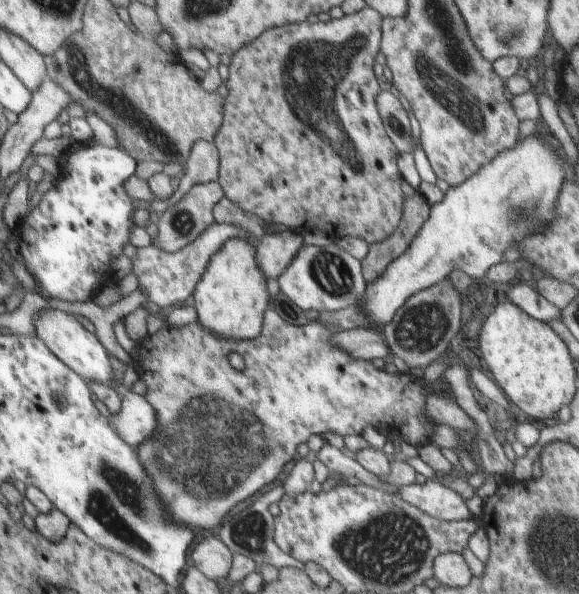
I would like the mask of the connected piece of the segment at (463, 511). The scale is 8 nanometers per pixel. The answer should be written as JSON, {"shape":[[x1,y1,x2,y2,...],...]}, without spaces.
{"shape":[[437,479,427,480,421,485,412,482,399,486,396,495,436,519,455,522,473,518,465,506,465,500,447,486,442,479,438,482]]}

